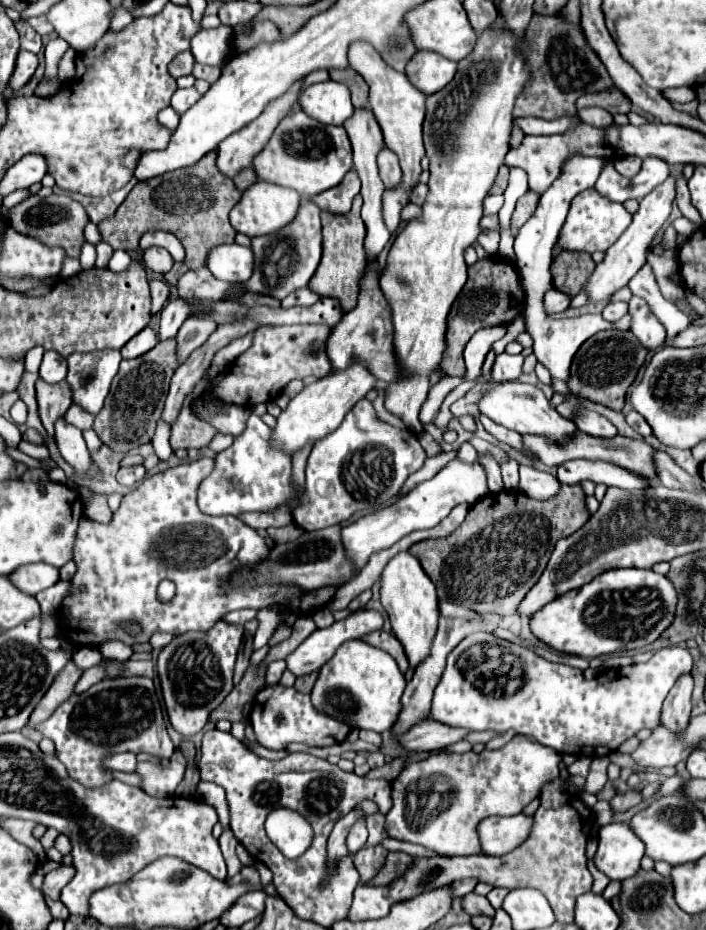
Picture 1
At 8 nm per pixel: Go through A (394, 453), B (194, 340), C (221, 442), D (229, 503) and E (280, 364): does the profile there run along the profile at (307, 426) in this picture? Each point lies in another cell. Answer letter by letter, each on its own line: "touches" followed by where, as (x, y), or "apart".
A: touches (340, 423)
B: apart
C: apart
D: touches (277, 448)
E: touches (323, 376)

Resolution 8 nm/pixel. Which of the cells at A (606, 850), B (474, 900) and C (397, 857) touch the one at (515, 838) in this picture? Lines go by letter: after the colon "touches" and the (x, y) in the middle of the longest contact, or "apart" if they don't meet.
A: apart
B: apart
C: apart

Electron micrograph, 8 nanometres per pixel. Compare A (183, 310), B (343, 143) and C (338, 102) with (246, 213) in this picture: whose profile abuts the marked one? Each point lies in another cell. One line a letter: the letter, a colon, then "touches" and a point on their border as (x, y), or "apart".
A: apart
B: touches (281, 185)
C: apart

